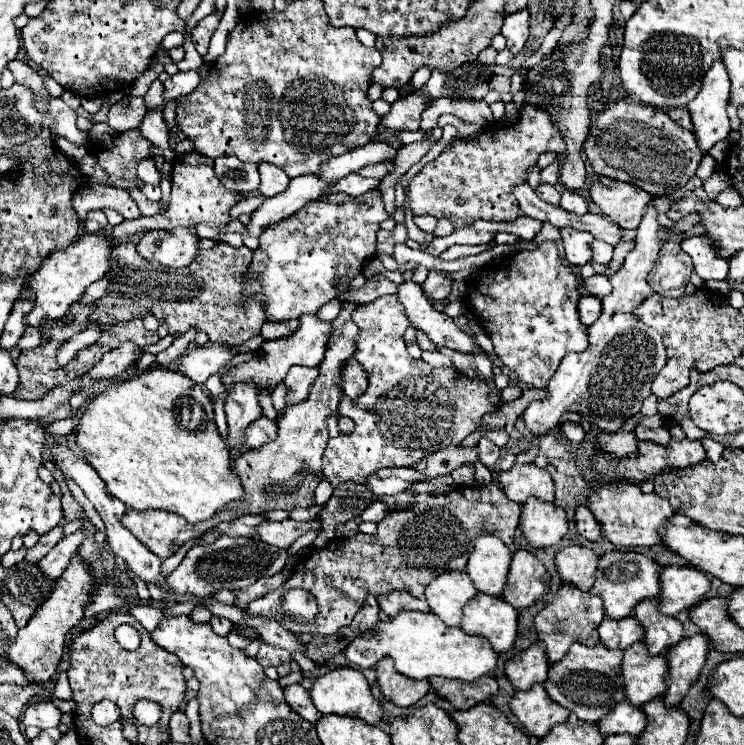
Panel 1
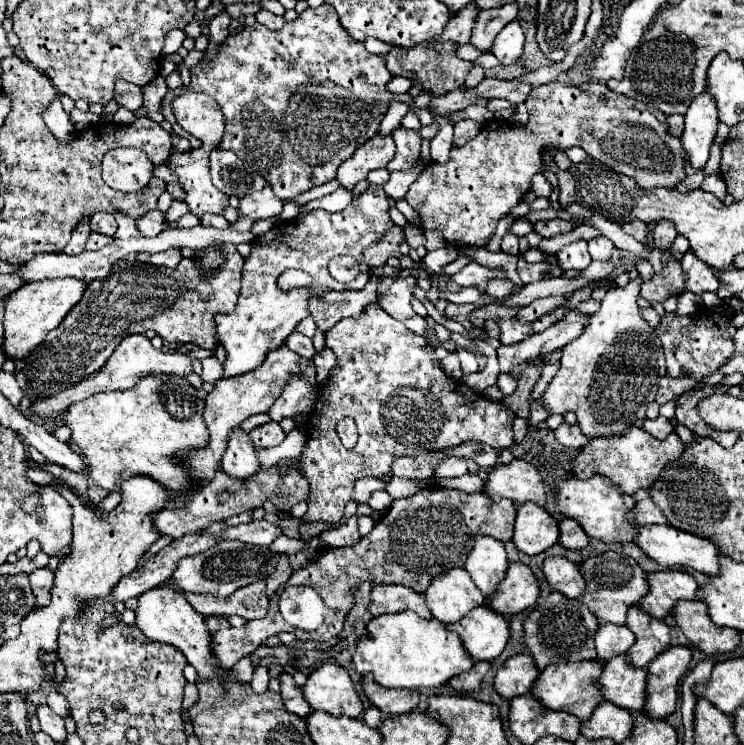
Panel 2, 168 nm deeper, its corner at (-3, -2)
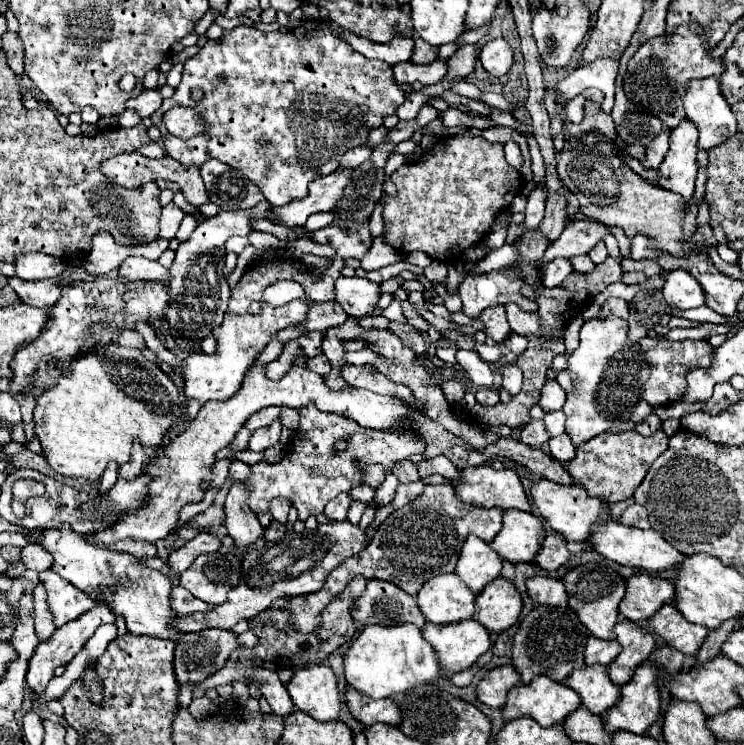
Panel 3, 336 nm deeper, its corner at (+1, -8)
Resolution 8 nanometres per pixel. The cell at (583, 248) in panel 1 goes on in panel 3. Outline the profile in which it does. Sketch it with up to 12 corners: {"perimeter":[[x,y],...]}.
{"perimeter":[[554,258],[542,270],[542,286],[554,288],[572,272],[566,258]]}

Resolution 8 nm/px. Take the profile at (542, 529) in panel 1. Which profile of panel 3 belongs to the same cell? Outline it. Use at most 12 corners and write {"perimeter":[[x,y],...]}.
{"perimeter":[[504,510],[490,548],[512,564],[532,562],[546,530],[522,510]]}

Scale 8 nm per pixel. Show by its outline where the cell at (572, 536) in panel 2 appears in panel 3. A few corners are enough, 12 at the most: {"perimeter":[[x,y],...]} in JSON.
{"perimeter":[[552,532],[532,564],[556,570],[568,558],[566,540]]}

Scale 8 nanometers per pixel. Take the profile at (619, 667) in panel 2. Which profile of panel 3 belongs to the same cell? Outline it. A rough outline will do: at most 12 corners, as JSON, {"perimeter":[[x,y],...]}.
{"perimeter":[[606,666],[576,668],[564,684],[598,716],[618,702]]}

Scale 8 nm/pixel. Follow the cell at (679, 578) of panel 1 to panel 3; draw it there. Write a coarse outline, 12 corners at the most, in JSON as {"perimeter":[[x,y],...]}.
{"perimeter":[[636,572],[626,578],[618,612],[642,622],[670,600],[670,580]]}

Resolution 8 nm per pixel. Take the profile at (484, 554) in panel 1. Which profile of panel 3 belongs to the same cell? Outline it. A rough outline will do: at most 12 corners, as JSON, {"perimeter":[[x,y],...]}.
{"perimeter":[[468,536],[456,574],[476,594],[502,570],[500,556]]}

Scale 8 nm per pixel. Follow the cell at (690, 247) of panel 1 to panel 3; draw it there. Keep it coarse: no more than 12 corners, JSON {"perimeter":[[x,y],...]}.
{"perimeter":[[686,270],[670,272],[662,288],[668,306],[704,306],[700,284]]}

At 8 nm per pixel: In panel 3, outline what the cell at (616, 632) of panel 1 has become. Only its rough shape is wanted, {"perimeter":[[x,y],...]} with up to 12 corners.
{"perimeter":[[588,636],[586,666],[610,664],[622,646]]}

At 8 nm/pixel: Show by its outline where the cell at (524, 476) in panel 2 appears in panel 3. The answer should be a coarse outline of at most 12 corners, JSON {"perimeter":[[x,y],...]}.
{"perimeter":[[488,464],[452,480],[466,504],[530,510],[518,474]]}

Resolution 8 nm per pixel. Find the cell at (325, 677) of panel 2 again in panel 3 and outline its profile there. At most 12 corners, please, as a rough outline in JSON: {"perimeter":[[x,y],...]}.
{"perimeter":[[330,666],[294,672],[286,690],[296,710],[336,720],[340,696]]}

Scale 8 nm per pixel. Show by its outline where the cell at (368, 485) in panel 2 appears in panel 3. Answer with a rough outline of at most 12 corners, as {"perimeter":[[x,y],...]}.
{"perimeter":[[342,492],[326,504],[324,516],[332,522],[346,518],[350,496]]}

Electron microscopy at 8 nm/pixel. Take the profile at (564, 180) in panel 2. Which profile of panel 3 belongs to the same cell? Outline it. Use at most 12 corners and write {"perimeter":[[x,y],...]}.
{"perimeter":[[548,194],[538,230],[554,242],[566,226],[566,198]]}

